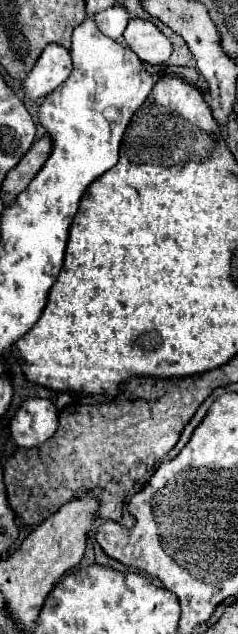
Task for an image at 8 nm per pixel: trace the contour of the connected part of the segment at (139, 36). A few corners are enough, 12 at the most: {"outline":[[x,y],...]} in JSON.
{"outline":[[132,18],[126,46],[144,64],[160,66],[172,54],[170,40],[150,20]]}

